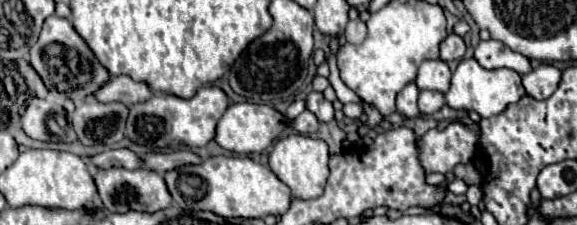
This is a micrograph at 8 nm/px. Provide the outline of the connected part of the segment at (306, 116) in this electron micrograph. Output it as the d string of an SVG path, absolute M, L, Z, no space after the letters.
M305 110L303 114L299 114L299 116L293 120L293 126L295 126L295 130L297 130L299 134L315 136L315 132L317 132L317 118L315 118L309 110Z

